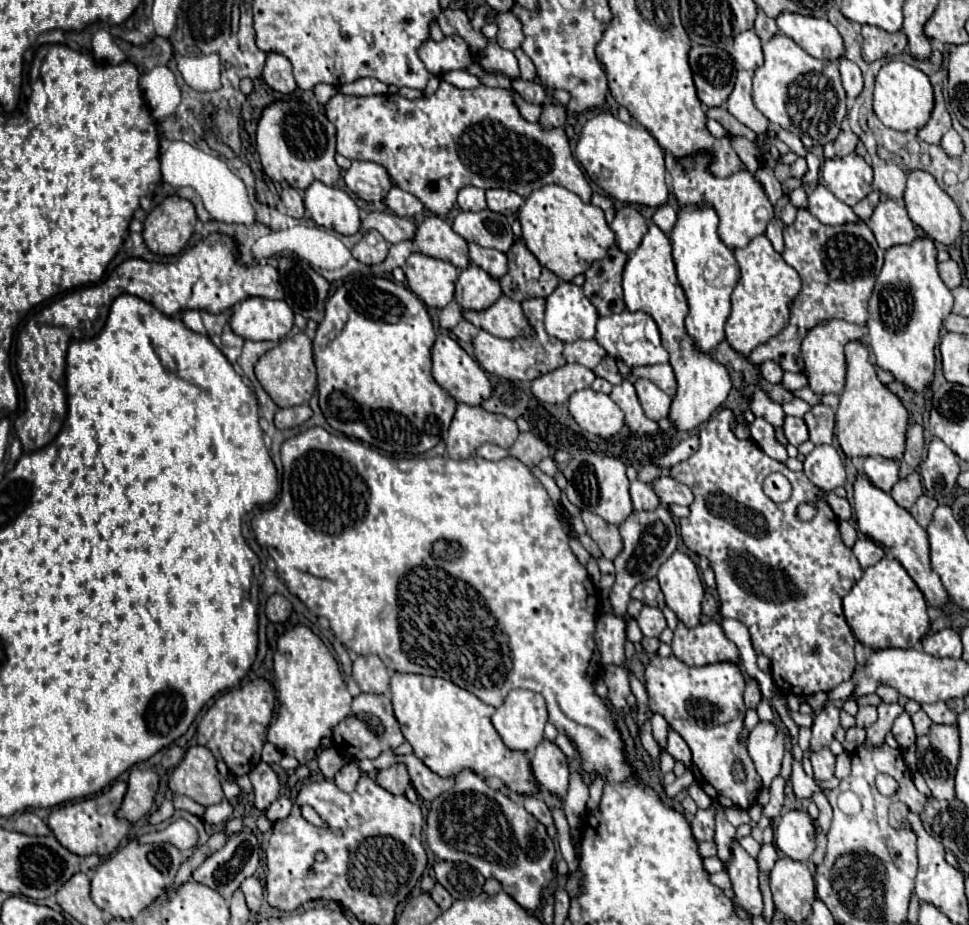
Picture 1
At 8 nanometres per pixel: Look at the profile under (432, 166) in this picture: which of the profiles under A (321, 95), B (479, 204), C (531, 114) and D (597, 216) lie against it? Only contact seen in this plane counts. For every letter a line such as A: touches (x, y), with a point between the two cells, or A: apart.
A: touches (330, 99)
B: touches (464, 187)
C: touches (519, 110)
D: touches (563, 187)

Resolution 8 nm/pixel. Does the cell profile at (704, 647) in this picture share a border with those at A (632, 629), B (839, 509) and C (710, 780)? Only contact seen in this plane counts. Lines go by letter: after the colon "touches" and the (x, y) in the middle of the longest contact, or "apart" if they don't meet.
A: apart
B: apart
C: touches (703, 665)

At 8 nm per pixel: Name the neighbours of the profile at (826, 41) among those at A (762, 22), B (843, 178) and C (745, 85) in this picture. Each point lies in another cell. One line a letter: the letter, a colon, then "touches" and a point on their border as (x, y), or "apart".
A: touches (777, 25)
B: apart
C: apart

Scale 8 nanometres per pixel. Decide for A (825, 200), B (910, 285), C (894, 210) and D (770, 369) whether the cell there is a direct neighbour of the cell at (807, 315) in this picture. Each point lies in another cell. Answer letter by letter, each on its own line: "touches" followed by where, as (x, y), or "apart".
A: touches (831, 225)
B: touches (873, 288)
C: touches (874, 236)
D: touches (773, 361)

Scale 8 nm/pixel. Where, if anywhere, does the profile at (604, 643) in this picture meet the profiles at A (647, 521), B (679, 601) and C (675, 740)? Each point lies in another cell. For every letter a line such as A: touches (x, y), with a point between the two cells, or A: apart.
A: touches (617, 615)
B: apart
C: apart

